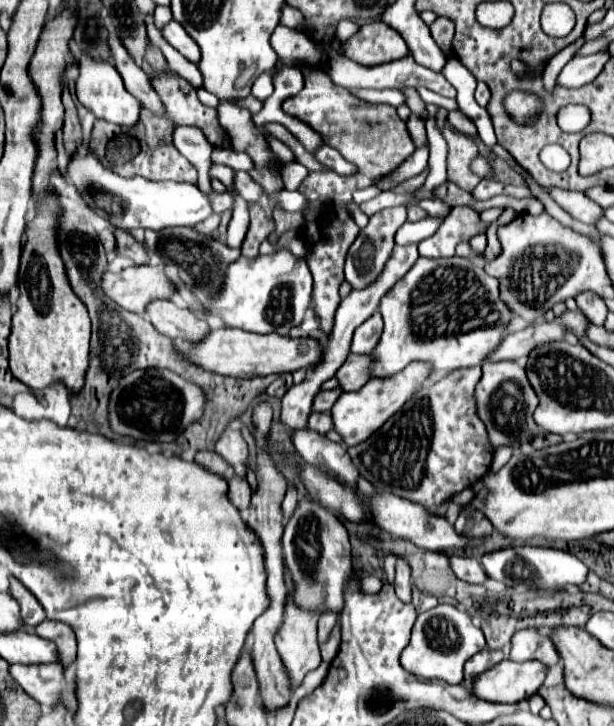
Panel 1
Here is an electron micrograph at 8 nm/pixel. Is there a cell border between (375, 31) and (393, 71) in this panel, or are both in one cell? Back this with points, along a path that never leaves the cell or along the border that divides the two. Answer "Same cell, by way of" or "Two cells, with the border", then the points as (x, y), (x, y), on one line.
Two cells, with the border (341, 53), (346, 55), (349, 60), (359, 62), (361, 66), (386, 64), (411, 55)

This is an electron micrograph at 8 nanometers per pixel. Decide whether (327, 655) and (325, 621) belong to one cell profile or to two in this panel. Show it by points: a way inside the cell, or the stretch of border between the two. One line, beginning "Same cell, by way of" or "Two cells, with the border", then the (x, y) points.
Two cells, with the border (320, 644), (326, 642), (328, 636), (330, 635), (331, 629), (333, 629), (333, 627), (339, 623)

